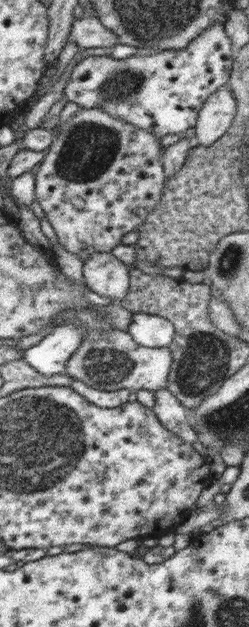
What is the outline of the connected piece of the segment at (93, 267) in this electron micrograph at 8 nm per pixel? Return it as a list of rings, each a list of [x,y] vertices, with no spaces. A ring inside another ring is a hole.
[[[95,252],[82,262],[82,278],[89,290],[120,303],[130,287],[130,268],[109,252]]]

